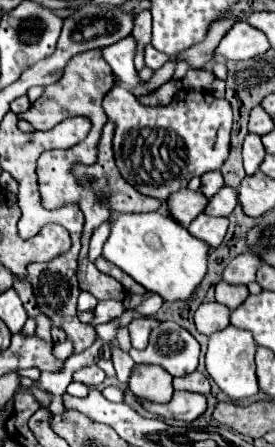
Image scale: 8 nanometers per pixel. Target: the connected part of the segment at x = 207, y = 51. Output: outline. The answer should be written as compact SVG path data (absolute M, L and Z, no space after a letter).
M224 16L224 20L218 20L212 30L208 30L208 36L204 42L194 44L192 48L188 48L188 52L184 52L184 56L178 56L178 60L186 60L190 64L190 68L206 68L206 64L210 62L216 46L220 44L220 38L224 36L224 32L234 24L234 18Z

